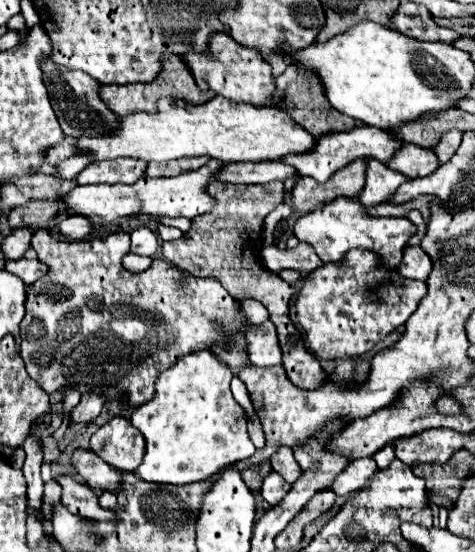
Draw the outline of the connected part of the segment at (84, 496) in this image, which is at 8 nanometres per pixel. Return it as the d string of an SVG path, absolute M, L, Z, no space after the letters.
M58 477L56 481L62 483L62 503L70 513L92 521L118 523L118 513L112 509L104 509L98 503L98 495L86 483L74 477Z

